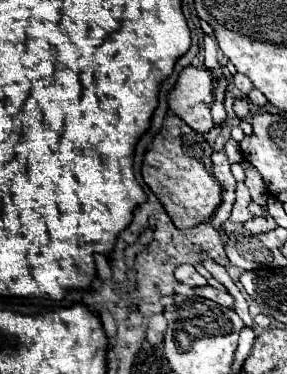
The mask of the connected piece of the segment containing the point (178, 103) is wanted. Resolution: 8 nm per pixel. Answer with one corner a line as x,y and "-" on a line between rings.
188,66
182,70
176,88
168,96
168,108
200,134
212,130
212,72

